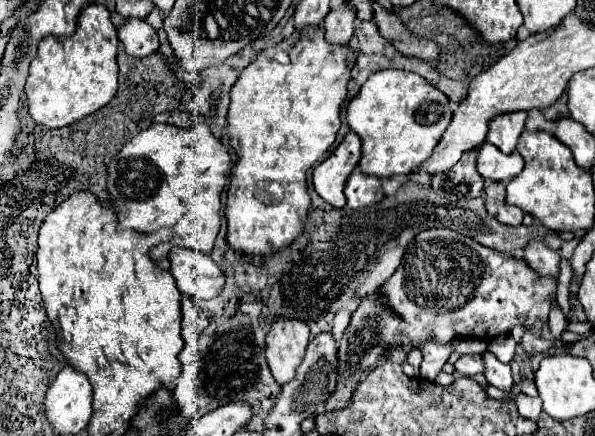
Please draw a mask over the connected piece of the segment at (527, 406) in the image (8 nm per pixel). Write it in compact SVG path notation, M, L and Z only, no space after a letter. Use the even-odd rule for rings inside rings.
M518 394L514 396L514 404L518 408L518 414L530 420L538 420L538 414L542 412L542 404L538 398L530 398L526 394Z

